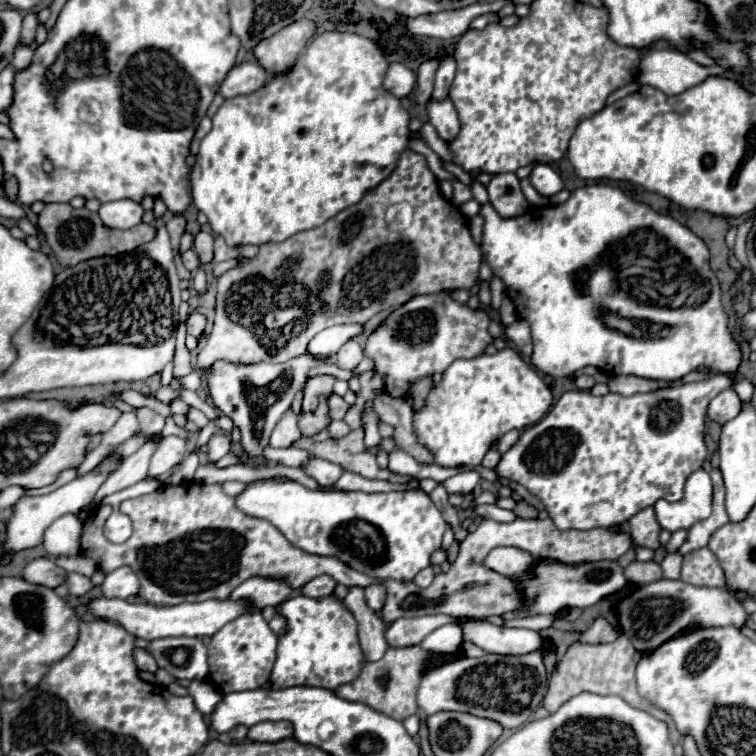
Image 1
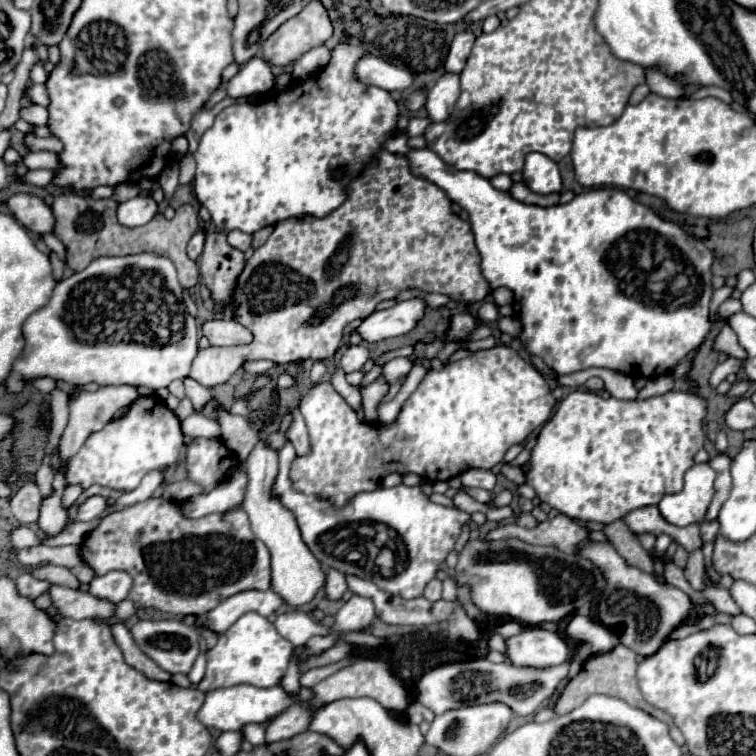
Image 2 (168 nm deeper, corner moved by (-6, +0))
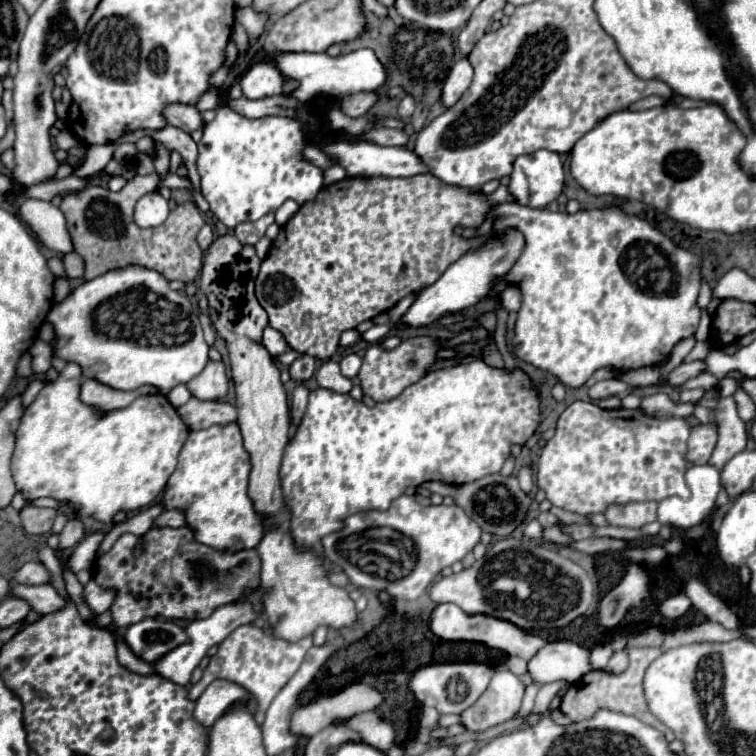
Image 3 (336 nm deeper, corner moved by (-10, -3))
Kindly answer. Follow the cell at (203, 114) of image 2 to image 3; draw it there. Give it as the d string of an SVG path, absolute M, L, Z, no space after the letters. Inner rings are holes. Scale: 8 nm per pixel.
M170 103L164 107L162 111L164 119L168 125L174 125L174 127L180 127L184 131L196 131L202 123L202 117L200 113L192 107L192 105L182 105L182 103Z

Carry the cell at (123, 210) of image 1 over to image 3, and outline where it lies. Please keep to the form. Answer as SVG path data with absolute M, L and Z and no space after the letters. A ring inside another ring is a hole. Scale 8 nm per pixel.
M158 191L146 193L144 197L138 199L134 213L134 221L138 227L158 227L166 221L166 217L168 217L168 201Z

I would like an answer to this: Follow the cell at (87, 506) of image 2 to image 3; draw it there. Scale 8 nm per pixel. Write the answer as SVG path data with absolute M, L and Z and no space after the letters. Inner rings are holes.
M70 519L60 533L60 549L72 549L84 537L84 525L78 519Z

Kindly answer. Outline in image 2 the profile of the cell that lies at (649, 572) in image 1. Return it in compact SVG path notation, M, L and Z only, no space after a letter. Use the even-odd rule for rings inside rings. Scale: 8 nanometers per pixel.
M616 520L610 526L606 526L604 534L608 536L608 542L616 548L616 552L620 552L620 556L624 556L628 566L634 566L634 568L640 568L642 572L654 574L654 560L642 548L638 536L632 534L630 528L622 520Z

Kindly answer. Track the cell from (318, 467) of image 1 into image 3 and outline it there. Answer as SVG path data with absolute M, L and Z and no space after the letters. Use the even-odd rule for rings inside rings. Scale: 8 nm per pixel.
M298 385L292 393L292 403L290 403L290 411L292 411L292 421L298 425L304 411L306 411L306 405L308 405L308 389L304 385Z

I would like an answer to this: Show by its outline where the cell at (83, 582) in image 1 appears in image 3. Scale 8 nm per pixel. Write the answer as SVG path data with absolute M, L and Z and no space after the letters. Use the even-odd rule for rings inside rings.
M24 563L18 571L16 571L16 583L24 583L24 585L42 585L50 581L50 573L46 571L46 567L42 563Z

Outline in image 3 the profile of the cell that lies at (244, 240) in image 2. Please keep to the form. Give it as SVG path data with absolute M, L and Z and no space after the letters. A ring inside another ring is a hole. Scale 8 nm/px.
M274 213L264 215L264 219L258 219L256 223L240 223L240 227L234 227L234 235L240 239L240 243L256 245L256 241L264 237L270 223L274 223Z

